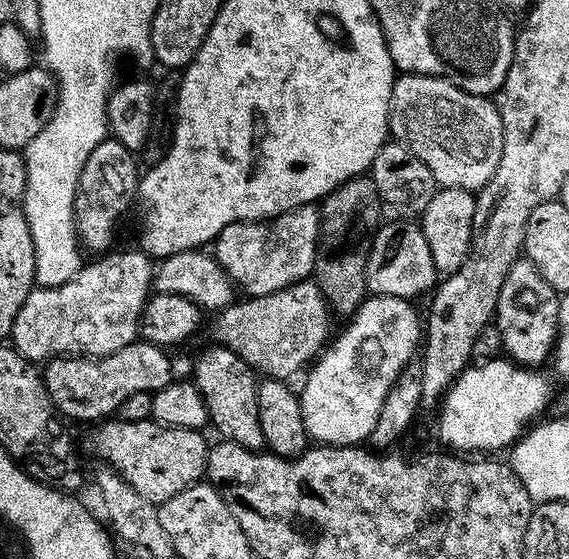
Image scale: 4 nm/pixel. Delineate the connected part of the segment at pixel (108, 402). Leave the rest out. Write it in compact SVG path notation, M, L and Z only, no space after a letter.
M137 342L130 346L122 346L122 350L109 356L95 358L91 356L54 356L43 365L42 375L46 390L52 399L52 405L61 417L67 418L69 421L92 420L91 422L100 422L119 410L122 402L126 402L126 398L130 398L130 394L160 392L167 384L173 383L172 360L168 355L169 353L159 344Z

